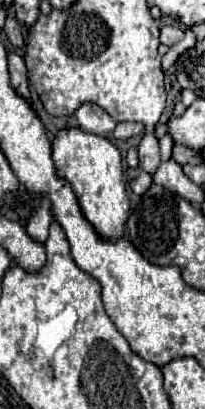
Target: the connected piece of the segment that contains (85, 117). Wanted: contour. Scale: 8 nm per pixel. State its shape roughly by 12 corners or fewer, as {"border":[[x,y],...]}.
{"border":[[95,102],[73,112],[77,124],[91,134],[109,136],[113,118]]}

